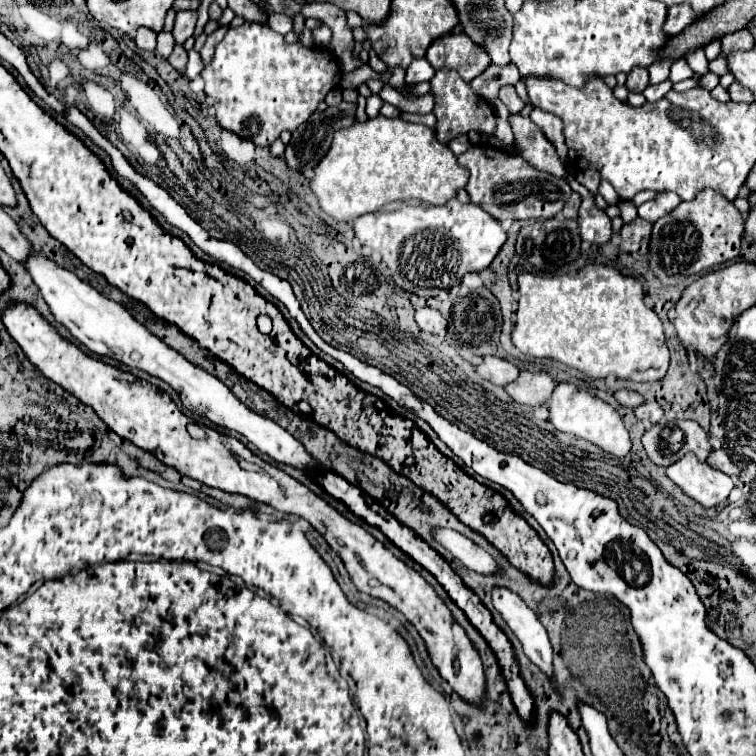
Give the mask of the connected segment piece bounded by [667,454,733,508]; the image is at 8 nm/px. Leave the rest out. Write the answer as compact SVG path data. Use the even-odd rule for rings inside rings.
M685 454L667 468L667 476L703 508L713 508L727 500L733 482L727 474L699 462L695 454Z

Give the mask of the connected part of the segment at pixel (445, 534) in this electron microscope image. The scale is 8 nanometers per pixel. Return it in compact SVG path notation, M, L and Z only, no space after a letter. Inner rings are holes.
M433 528L431 536L449 550L457 560L461 560L467 568L479 572L479 574L495 574L499 570L497 562L487 554L483 548L479 548L475 542L465 538L463 534L449 530L449 528Z

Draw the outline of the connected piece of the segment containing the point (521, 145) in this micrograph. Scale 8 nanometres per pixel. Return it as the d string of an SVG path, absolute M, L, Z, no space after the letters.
M511 116L511 128L515 134L515 148L521 158L525 158L537 170L565 178L565 166L559 160L555 146L545 138L537 124L523 116Z

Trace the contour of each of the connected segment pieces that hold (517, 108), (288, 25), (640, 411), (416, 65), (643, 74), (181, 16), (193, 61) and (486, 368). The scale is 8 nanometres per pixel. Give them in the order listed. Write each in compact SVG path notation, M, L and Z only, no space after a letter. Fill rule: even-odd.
M503 86L499 90L499 100L509 108L511 114L517 114L517 112L521 112L525 108L525 104L519 100L519 96L517 96L513 86Z
M275 12L269 13L268 26L275 32L285 36L292 31L293 18Z
M645 402L635 408L635 416L639 420L651 420L651 424L657 424L663 420L663 410L657 402Z
M419 58L419 60L413 60L411 66L407 68L407 76L405 76L405 80L407 80L409 84L429 82L429 80L433 78L433 74L435 74L433 66L431 66L425 58Z
M635 66L629 74L627 74L627 82L625 82L627 90L631 92L643 92L649 86L649 72L647 68Z
M185 10L185 12L177 12L177 18L175 18L175 26L173 26L173 36L175 36L175 42L177 44L183 44L195 30L195 24L197 24L197 12L191 12L191 10Z
M191 50L189 52L189 62L187 62L187 76L189 78L195 78L195 76L199 76L201 74L201 70L203 70L203 58L199 56L199 52L195 52L195 50Z
M487 356L483 364L479 364L475 368L475 372L479 376L483 376L485 380L491 380L491 384L497 384L497 386L505 386L509 382L513 382L519 374L519 368L507 360L501 360L497 356Z

